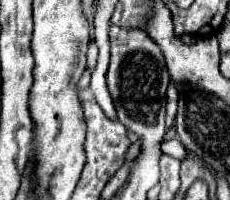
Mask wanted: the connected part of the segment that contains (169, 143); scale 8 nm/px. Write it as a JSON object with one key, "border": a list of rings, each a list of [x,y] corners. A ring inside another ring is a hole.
{"border":[[[172,138],[172,140],[164,140],[161,144],[161,151],[164,154],[174,156],[174,158],[178,158],[178,160],[182,160],[184,158],[184,146],[182,146],[182,142],[178,140],[178,138]]]}

